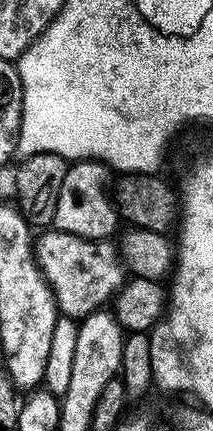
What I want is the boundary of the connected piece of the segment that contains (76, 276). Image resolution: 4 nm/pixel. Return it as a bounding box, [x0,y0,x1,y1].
[35,230,123,318]

